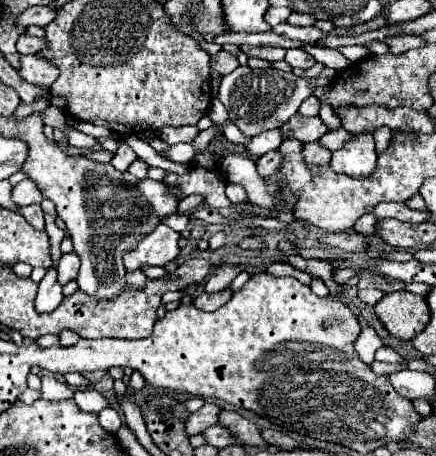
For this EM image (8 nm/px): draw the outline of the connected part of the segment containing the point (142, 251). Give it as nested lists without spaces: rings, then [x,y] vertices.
[[[158,225],[154,233],[146,235],[134,251],[124,255],[125,268],[128,271],[134,271],[134,269],[140,269],[142,263],[164,265],[168,261],[174,261],[180,253],[178,239],[180,239],[180,233],[176,233],[166,225]]]

